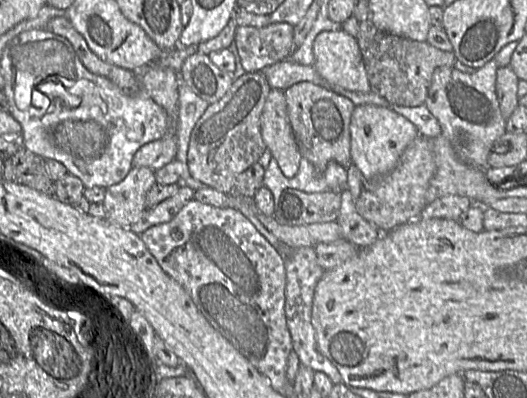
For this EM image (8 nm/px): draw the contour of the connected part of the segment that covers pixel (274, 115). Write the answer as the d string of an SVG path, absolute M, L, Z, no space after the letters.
M284 90L270 91L261 115L261 135L283 175L297 175L302 155L288 118Z

